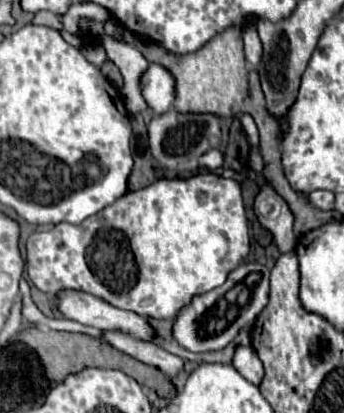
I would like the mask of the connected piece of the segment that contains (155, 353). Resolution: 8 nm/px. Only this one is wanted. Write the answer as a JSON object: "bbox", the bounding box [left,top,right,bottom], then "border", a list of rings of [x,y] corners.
{"bbox":[103,332,183,378],"border":[[[103,332],[103,340],[109,342],[113,348],[121,350],[123,354],[129,354],[131,358],[135,358],[143,364],[159,368],[169,378],[175,378],[177,372],[183,368],[183,360],[179,356],[173,356],[167,350],[163,350],[151,342],[135,340],[123,332]]]}

